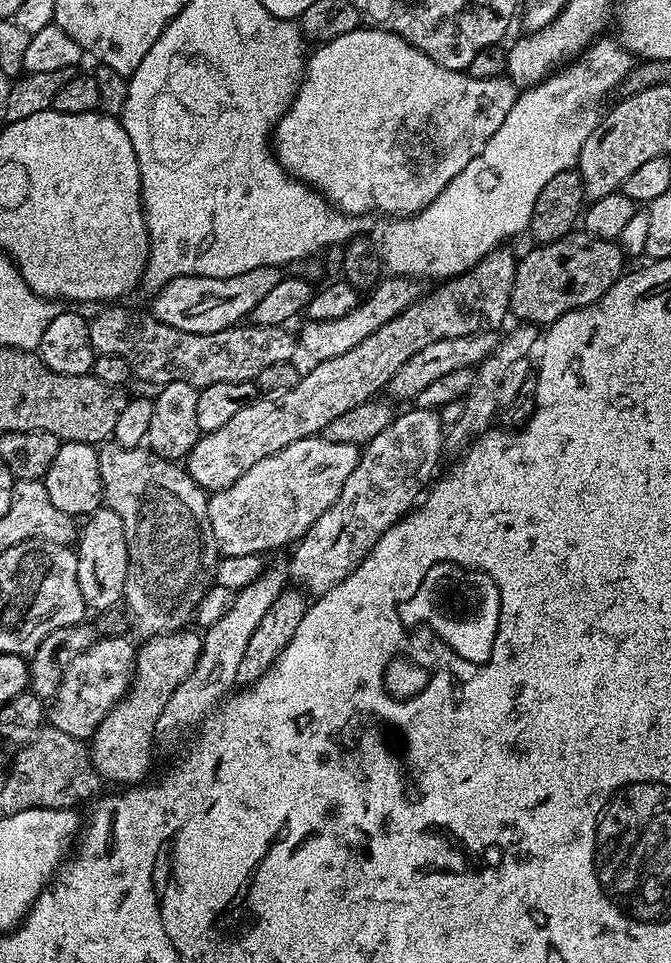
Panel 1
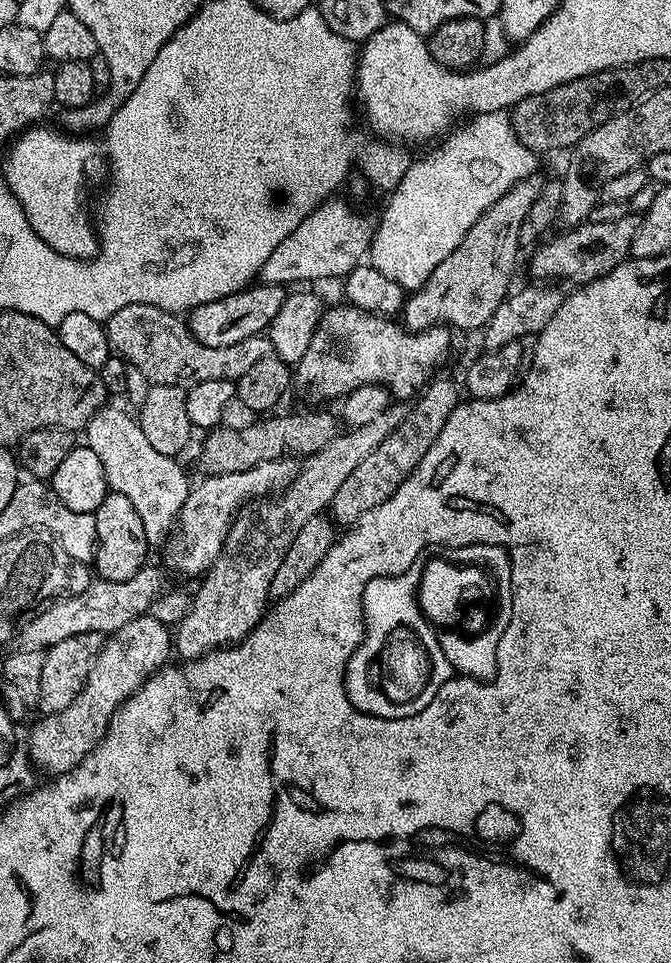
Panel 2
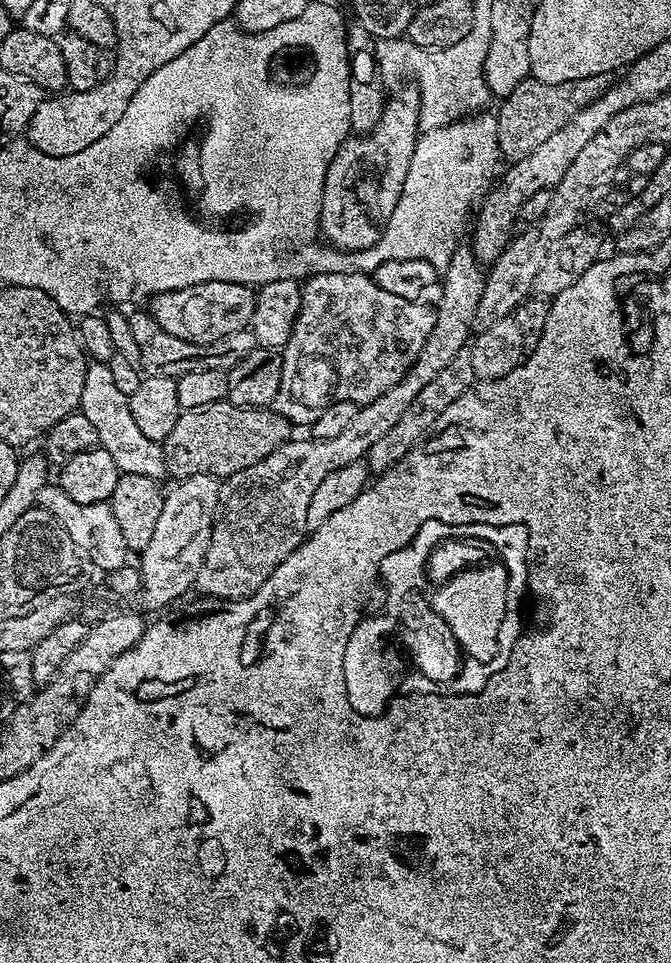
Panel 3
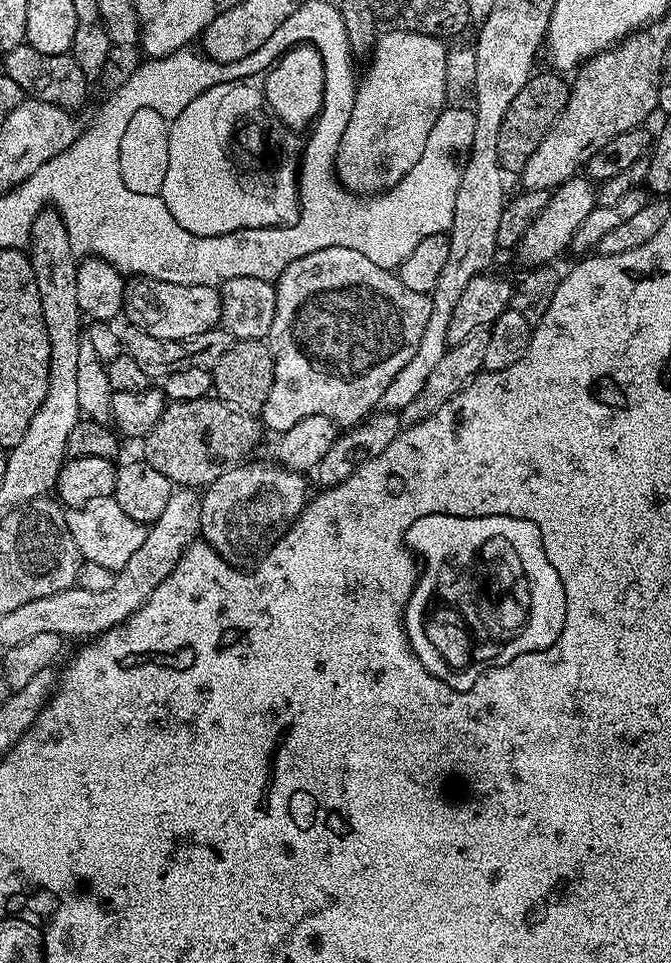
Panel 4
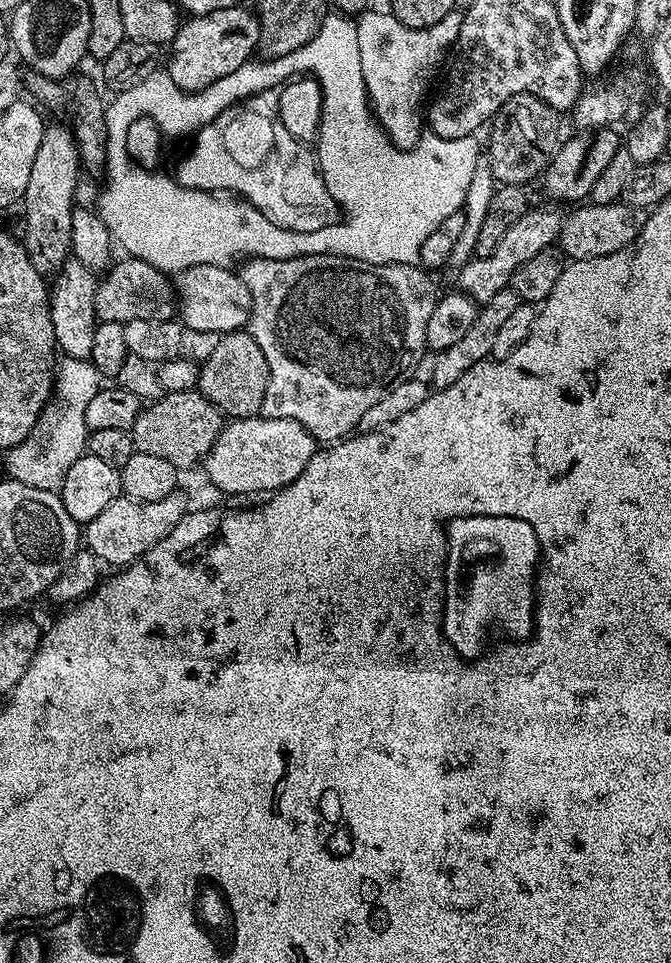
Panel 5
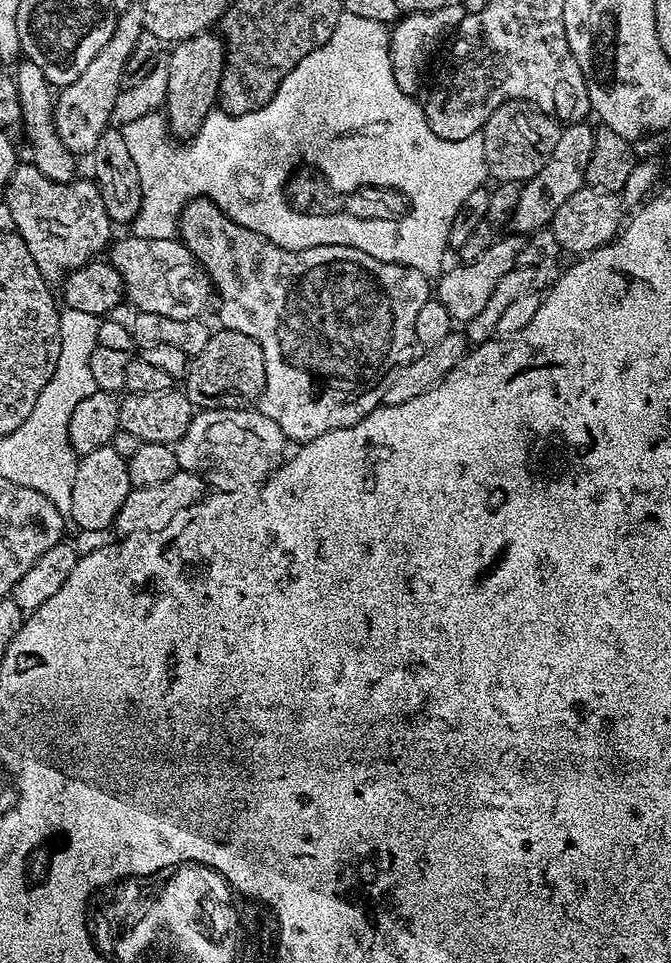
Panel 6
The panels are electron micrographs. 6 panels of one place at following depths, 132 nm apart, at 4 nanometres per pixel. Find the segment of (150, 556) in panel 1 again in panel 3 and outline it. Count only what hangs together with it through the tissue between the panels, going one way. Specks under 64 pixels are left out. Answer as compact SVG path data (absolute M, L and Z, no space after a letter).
M92 362L85 367L82 398L80 399L78 409L79 415L86 417L90 422L90 426L96 432L99 447L110 454L110 458L114 460L117 469L119 469L121 473L129 476L159 477L159 472L163 473L165 471L161 445L146 438L146 436L134 426L134 420L130 418L127 395L124 390L121 391L119 386L114 384L112 372L108 367L109 365L104 362Z

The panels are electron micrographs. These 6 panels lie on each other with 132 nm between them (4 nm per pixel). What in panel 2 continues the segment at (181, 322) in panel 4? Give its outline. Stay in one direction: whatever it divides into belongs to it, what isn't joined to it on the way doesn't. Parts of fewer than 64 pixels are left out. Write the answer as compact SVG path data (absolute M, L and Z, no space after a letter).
M256 282L226 298L218 298L192 309L187 313L186 323L194 338L198 338L204 346L234 346L234 342L267 333L278 310L282 310L285 295L285 285Z

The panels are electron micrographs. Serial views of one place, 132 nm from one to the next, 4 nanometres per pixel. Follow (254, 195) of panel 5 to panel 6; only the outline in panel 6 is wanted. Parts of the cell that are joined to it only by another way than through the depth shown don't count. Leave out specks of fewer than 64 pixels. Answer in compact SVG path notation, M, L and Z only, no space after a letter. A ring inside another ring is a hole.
M341 11L338 26L334 26L334 34L330 34L330 42L326 42L321 48L306 54L306 58L302 58L298 72L287 77L283 87L280 88L279 96L276 96L276 101L268 104L268 112L256 112L256 116L244 116L244 120L228 120L225 112L213 110L202 122L199 132L187 142L177 142L173 139L168 130L167 119L159 111L150 112L144 117L138 118L137 121L123 125L122 131L130 146L130 154L138 166L138 178L142 182L142 206L136 219L130 225L131 231L142 238L173 239L177 235L180 215L184 207L192 200L203 198L216 203L234 222L270 238L270 242L283 248L306 250L327 244L341 244L347 248L362 250L362 254L370 254L370 258L378 258L382 262L410 266L426 277L431 277L432 272L439 273L441 271L440 263L444 260L444 252L449 251L450 222L454 222L454 214L458 214L458 210L462 210L462 202L466 202L468 195L473 190L478 190L488 176L484 137L477 134L461 140L447 140L446 138L438 138L438 134L434 134L434 130L430 130L424 117L421 101L419 99L412 100L416 98L401 90L394 78L388 50L389 35L389 29L385 25L370 22L367 18L357 18L354 14ZM307 164L313 164L324 175L325 182L332 188L296 188L296 184L304 184L308 180ZM394 184L404 188L408 194L412 194L414 214L400 214L398 222L394 222L394 224L386 224L386 222L372 222L366 226L362 224L358 230L358 220L384 220L384 204L388 204L388 196L384 196L384 192L376 192L376 196L372 196L372 192L368 192L368 196L364 196L364 190L388 190Z

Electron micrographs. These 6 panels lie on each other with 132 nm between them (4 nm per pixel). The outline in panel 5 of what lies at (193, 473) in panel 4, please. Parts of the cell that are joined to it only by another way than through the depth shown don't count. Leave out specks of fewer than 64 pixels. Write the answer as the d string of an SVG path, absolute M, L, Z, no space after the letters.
M198 390L165 392L160 399L141 407L130 430L132 447L142 454L155 454L177 470L184 470L191 464L199 465L203 461L225 423L225 417Z

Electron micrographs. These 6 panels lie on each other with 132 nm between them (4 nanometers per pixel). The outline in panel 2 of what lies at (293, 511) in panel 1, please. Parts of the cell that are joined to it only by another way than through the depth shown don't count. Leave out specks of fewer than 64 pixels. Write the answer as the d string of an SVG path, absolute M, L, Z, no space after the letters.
M285 458L283 460L271 460L270 462L262 462L258 466L254 466L250 470L242 470L241 472L231 472L230 474L222 474L214 476L211 474L205 475L204 481L200 485L193 487L189 491L186 502L180 511L178 527L173 531L170 539L167 541L164 552L165 569L173 568L176 572L181 572L184 576L196 576L208 571L213 562L218 558L218 554L222 550L224 540L228 537L228 530L232 526L234 517L241 511L240 504L247 505L252 495L257 492L260 498L268 498L273 494L279 494L291 484L292 479L296 477L298 464L295 459Z

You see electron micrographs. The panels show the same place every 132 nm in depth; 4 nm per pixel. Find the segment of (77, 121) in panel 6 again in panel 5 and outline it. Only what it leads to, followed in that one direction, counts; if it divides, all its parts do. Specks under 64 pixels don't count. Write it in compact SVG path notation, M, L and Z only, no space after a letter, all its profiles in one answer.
M49 123L44 129L44 137L38 146L38 154L34 158L34 166L30 166L30 178L26 182L26 190L22 197L24 204L24 236L22 243L28 249L30 262L34 262L34 270L48 278L59 273L69 259L72 251L71 242L71 212L77 203L77 191L82 177L80 151L76 148L76 139L72 137L71 127Z

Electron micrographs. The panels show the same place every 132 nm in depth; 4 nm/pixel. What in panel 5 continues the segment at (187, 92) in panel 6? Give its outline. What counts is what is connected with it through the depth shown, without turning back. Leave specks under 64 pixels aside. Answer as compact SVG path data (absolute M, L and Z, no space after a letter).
M251 7L243 8L223 8L207 12L201 16L192 16L179 25L176 36L170 43L172 53L166 56L166 71L170 78L182 90L187 92L201 92L206 86L218 82L218 78L226 78L226 74L234 74L236 64L240 63L241 58L246 55L246 50L252 48L254 38L260 36L260 19L257 18L255 11Z

